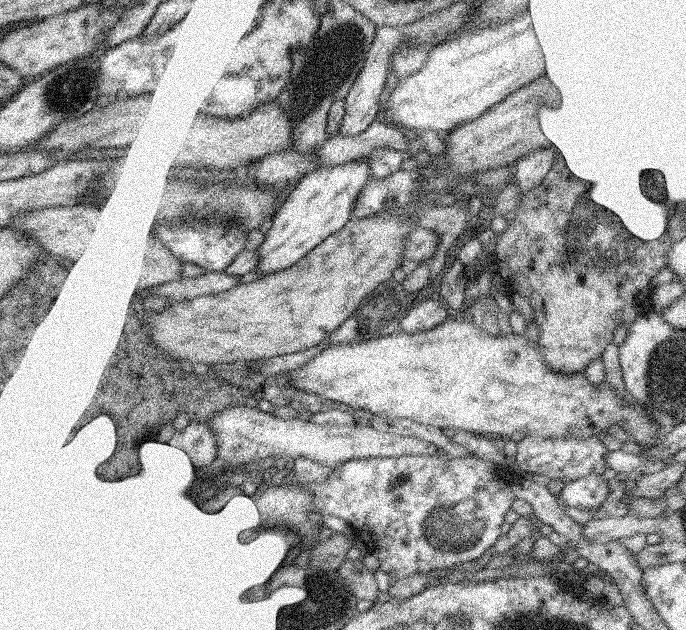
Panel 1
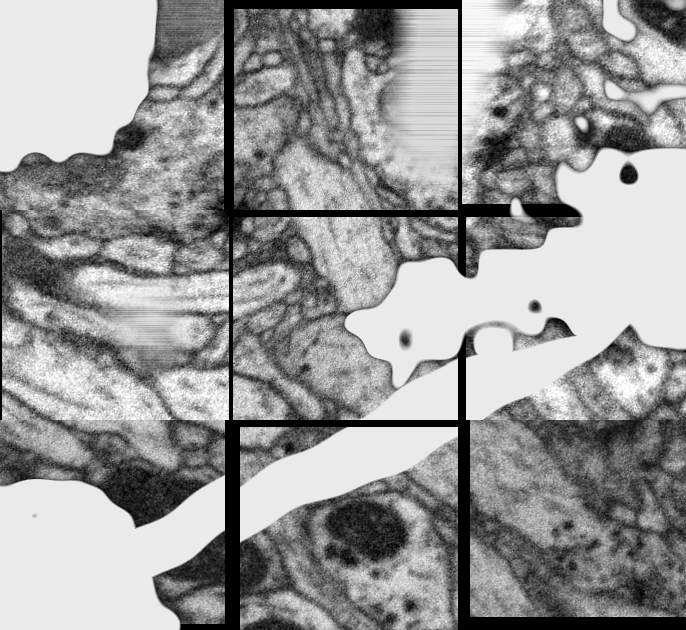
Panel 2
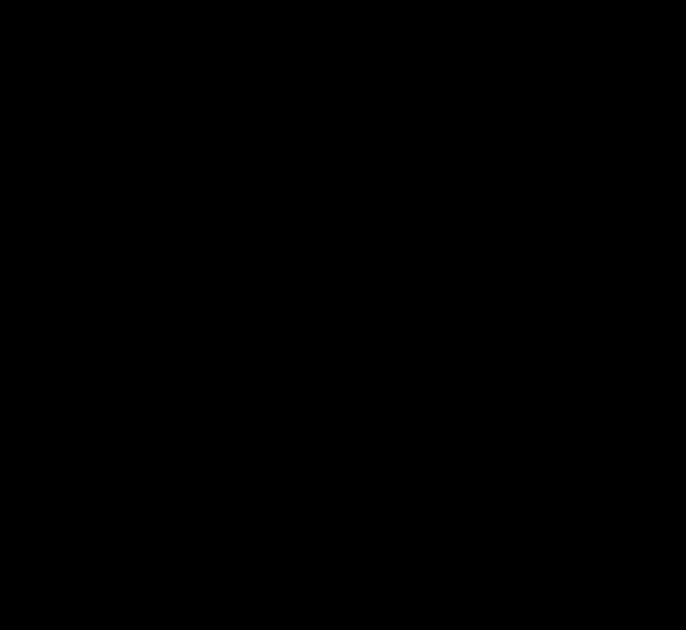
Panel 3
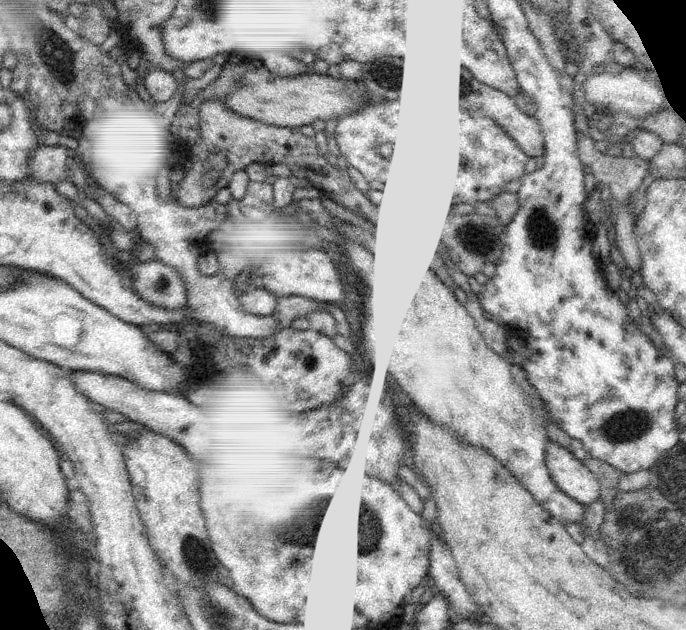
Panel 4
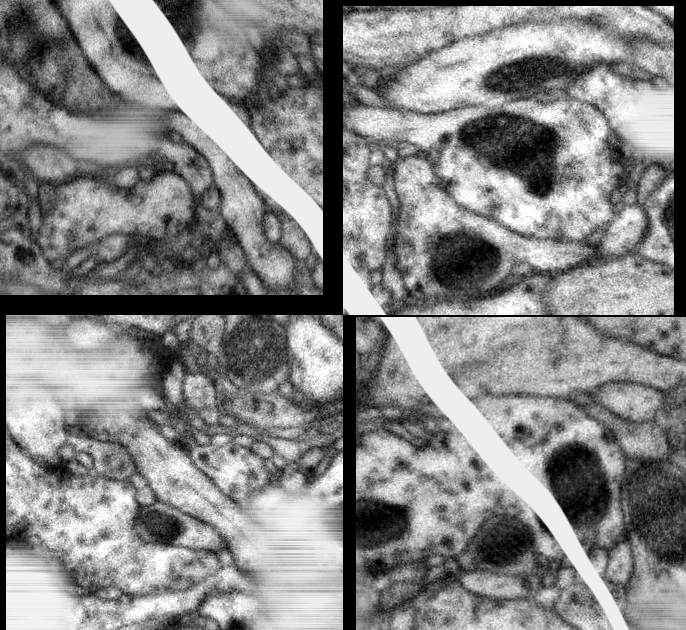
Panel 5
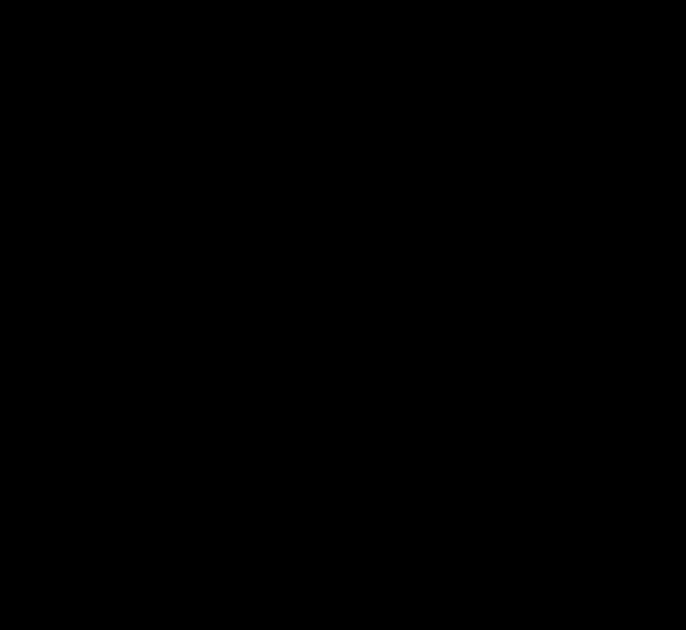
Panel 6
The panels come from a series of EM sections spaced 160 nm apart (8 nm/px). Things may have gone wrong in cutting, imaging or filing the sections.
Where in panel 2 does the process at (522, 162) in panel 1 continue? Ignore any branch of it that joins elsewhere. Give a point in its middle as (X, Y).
(147, 252)

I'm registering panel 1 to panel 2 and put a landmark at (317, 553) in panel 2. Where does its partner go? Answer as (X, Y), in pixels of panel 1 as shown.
(245, 173)

